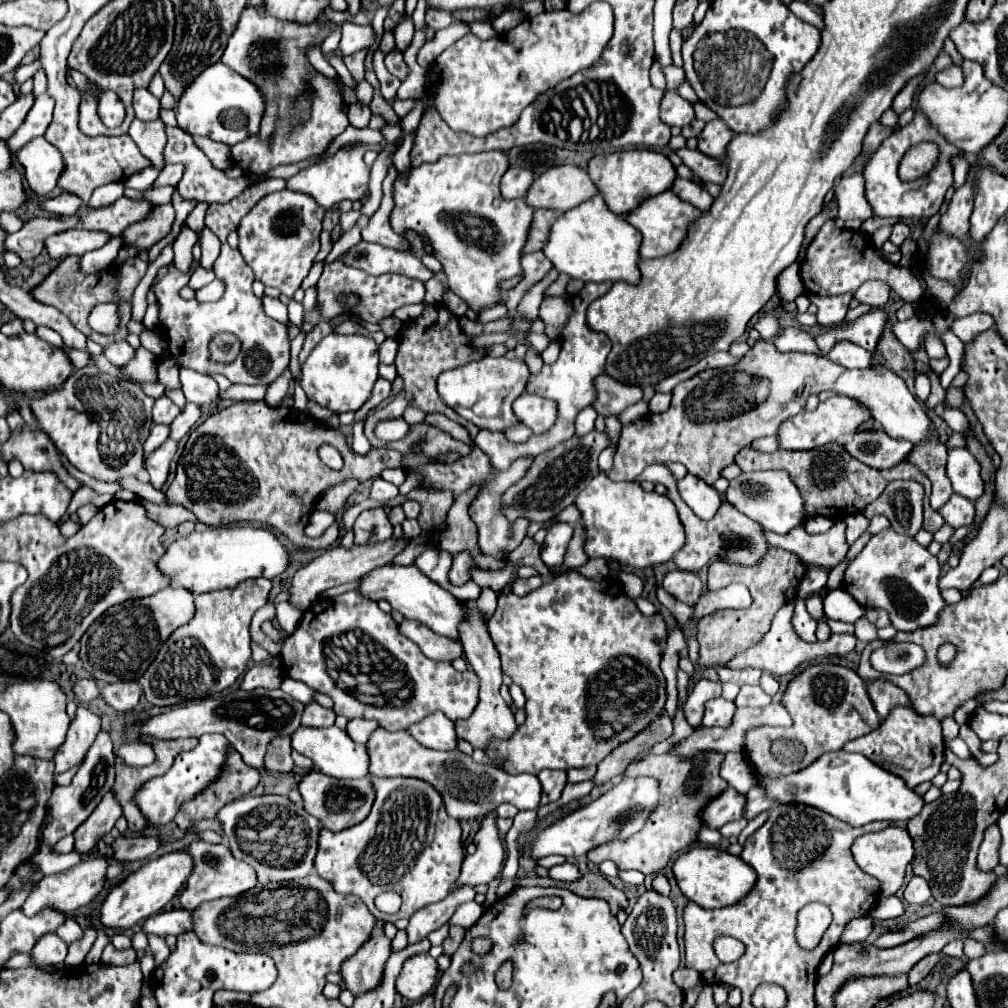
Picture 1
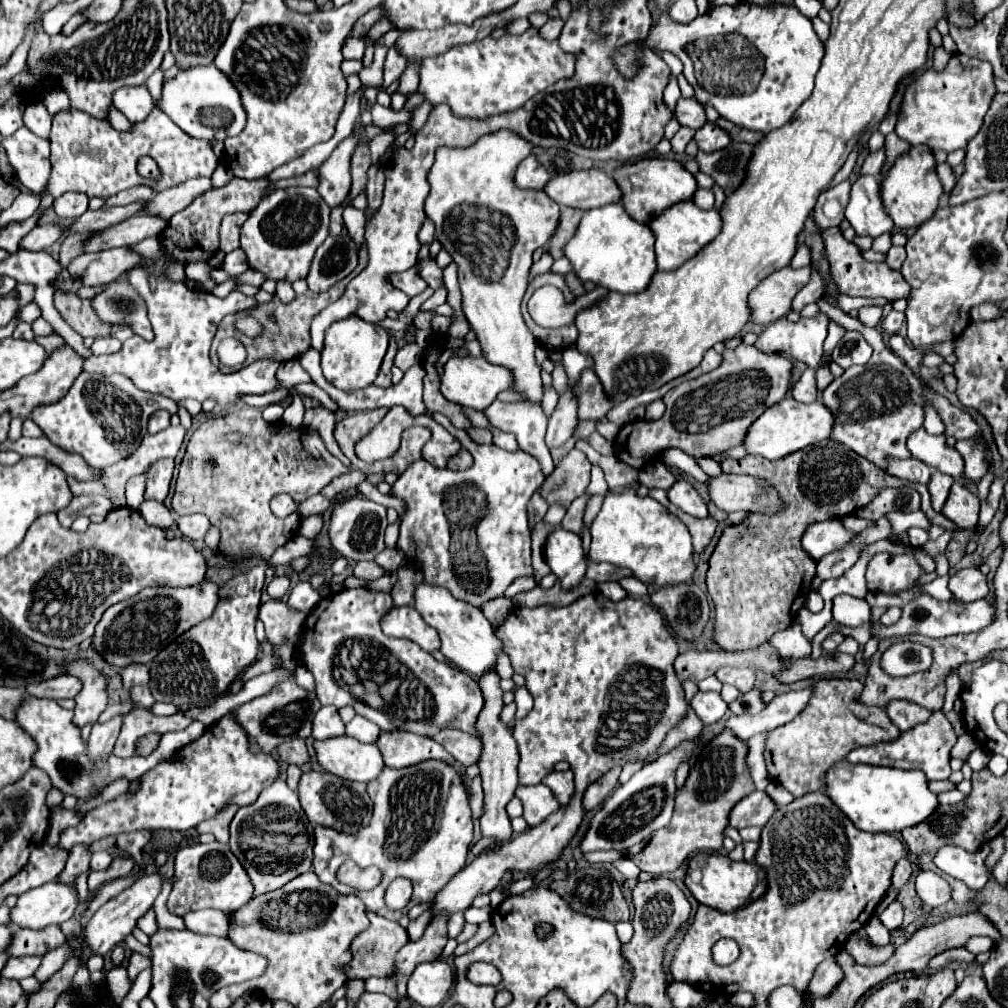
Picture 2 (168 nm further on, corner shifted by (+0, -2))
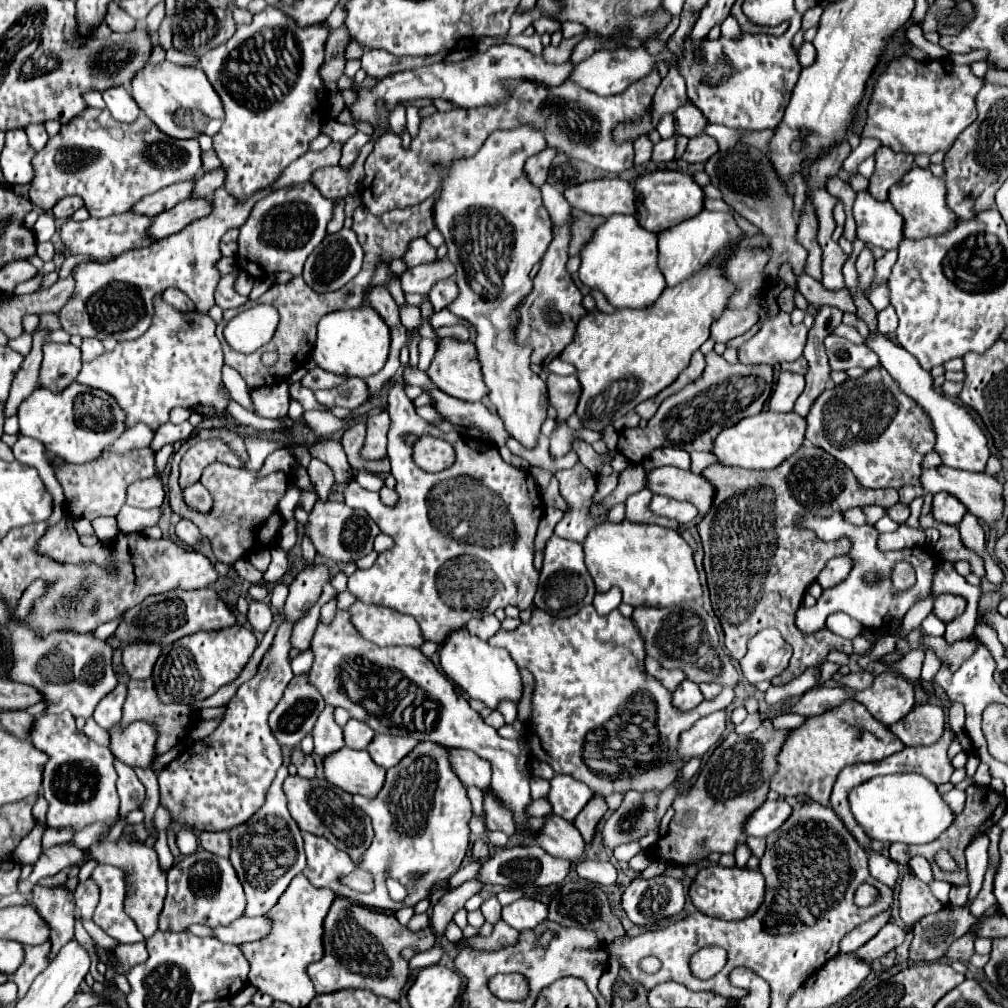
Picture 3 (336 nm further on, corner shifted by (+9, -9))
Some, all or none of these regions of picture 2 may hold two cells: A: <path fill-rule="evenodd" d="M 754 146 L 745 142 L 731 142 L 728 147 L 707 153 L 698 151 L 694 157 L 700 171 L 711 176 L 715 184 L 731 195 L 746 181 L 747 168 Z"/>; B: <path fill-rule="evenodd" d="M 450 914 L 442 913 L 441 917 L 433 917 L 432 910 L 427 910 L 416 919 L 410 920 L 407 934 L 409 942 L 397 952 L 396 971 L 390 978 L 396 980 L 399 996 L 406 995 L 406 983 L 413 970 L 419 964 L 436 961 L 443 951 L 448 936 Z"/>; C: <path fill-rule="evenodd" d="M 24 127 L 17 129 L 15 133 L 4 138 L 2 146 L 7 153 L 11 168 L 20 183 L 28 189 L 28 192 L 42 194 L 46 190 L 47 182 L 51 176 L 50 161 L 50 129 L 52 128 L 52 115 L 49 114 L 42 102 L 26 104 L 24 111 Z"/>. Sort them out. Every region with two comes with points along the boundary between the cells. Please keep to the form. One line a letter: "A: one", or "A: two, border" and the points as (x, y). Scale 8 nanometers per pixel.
A: one
B: two, border (433, 917), (424, 928), (422, 934), (418, 938), (410, 940)
C: two, border (24, 126), (40, 137), (47, 139)

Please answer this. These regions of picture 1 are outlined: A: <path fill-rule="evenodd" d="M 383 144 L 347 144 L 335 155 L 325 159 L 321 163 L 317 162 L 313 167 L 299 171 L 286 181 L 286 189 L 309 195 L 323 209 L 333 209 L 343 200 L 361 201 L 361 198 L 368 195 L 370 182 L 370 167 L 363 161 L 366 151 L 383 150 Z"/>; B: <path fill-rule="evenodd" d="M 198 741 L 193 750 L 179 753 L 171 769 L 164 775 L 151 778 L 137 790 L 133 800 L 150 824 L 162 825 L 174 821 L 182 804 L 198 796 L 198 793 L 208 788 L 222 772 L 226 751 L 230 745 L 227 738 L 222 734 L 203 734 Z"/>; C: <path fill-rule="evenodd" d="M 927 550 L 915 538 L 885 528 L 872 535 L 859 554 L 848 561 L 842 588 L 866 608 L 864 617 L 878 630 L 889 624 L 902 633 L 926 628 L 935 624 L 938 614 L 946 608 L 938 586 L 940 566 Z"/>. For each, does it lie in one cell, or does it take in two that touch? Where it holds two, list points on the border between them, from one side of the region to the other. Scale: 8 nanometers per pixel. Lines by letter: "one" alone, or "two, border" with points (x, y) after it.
A: one
B: one
C: two, border (866, 608), (882, 609), (887, 614), (891, 623)

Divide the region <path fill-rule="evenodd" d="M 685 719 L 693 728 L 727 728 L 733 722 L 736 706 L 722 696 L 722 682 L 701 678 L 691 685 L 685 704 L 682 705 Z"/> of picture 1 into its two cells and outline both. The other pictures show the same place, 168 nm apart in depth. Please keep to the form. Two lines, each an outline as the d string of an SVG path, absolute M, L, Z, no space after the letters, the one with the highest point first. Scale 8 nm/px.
M701 678L697 684L691 685L682 710L685 719L693 728L701 726L707 701L722 696L722 682Z
M723 696L711 699L705 705L701 726L727 728L733 722L735 711L735 702L728 701Z

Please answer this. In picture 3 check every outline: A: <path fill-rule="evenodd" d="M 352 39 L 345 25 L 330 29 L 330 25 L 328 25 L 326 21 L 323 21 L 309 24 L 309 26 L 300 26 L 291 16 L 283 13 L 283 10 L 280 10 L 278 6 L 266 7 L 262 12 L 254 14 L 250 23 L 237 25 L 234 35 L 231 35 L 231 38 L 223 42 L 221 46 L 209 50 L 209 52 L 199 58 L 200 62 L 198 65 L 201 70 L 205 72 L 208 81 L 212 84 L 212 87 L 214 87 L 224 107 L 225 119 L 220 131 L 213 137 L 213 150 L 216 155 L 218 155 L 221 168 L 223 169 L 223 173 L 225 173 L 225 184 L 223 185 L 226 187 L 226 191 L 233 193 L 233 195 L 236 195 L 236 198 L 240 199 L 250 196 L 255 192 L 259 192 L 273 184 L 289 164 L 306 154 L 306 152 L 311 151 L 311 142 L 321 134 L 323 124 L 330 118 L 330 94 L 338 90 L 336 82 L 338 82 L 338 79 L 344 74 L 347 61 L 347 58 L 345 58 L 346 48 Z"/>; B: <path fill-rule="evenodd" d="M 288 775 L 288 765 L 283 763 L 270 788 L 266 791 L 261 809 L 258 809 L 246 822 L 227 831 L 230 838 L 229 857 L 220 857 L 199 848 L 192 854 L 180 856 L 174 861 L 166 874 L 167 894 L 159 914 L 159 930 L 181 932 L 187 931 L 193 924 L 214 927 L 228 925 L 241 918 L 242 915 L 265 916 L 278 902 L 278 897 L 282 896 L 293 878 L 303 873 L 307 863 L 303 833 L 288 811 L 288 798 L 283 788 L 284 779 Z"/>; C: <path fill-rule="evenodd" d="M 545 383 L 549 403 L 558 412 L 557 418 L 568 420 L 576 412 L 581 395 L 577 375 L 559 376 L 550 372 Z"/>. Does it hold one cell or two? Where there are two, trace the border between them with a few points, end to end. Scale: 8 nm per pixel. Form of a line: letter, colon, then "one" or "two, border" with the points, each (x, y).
A: two, border (331, 29), (329, 36), (325, 40), (323, 62), (320, 69), (321, 79), (330, 93)
B: two, border (229, 857), (229, 863), (241, 883), (246, 898), (244, 914)
C: one

